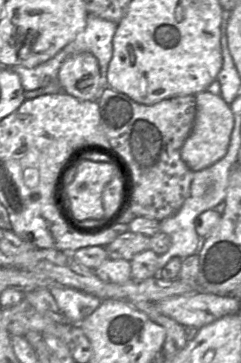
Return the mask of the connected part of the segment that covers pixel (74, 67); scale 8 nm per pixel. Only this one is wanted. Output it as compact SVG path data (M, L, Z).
M89 52L70 55L62 63L58 80L63 92L83 101L97 101L102 95L97 58Z

